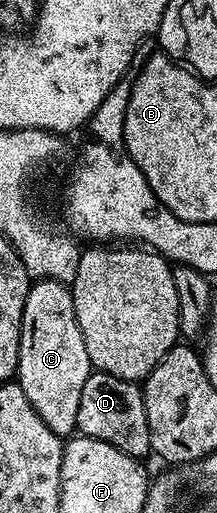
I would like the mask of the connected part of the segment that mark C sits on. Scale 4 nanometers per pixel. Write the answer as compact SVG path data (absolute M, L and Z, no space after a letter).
M56 280L32 283L19 329L19 388L25 398L29 398L41 422L45 422L45 426L49 426L55 436L70 437L76 431L81 389L93 371L89 350L85 350L85 338L77 322L70 287L58 284Z

